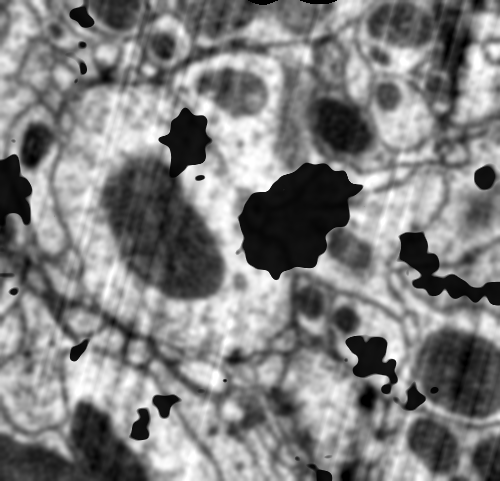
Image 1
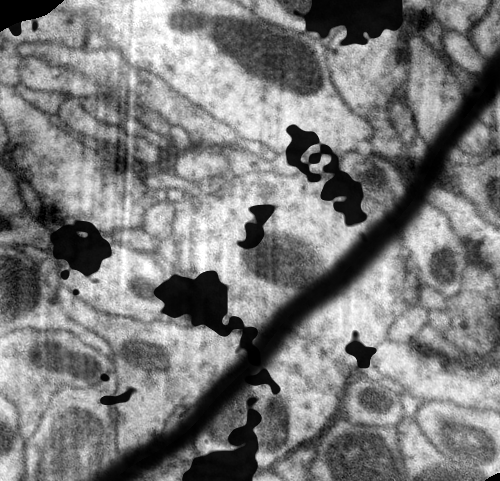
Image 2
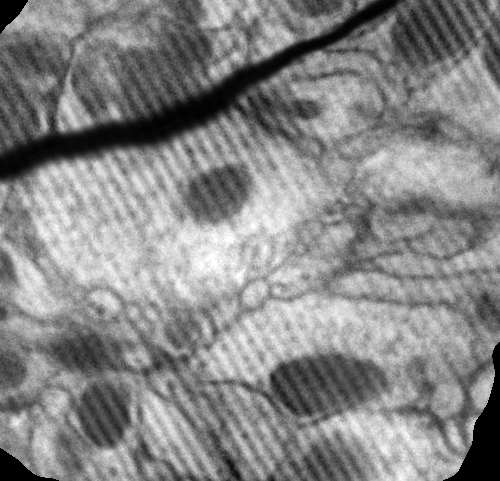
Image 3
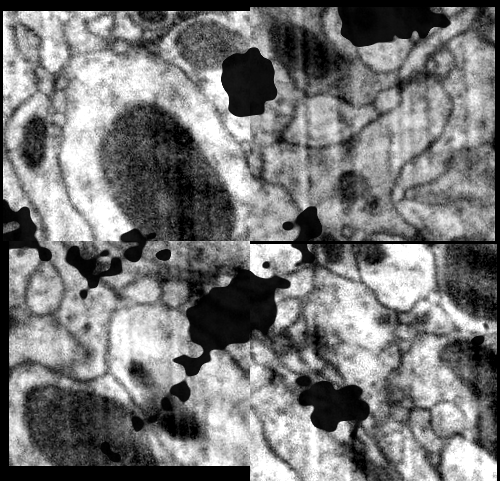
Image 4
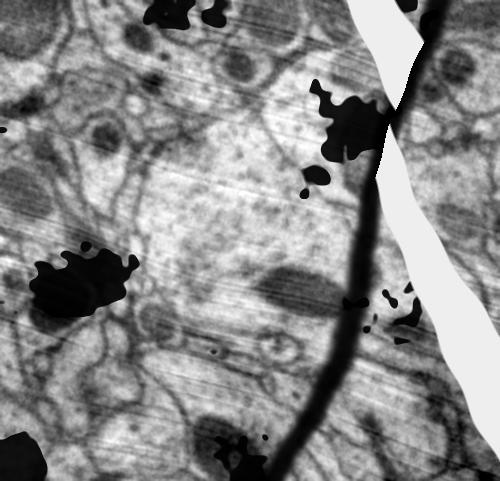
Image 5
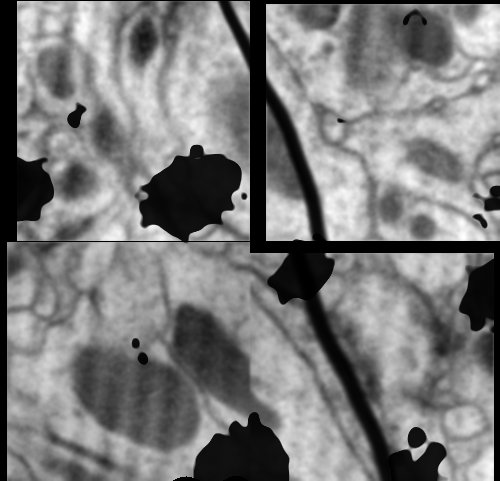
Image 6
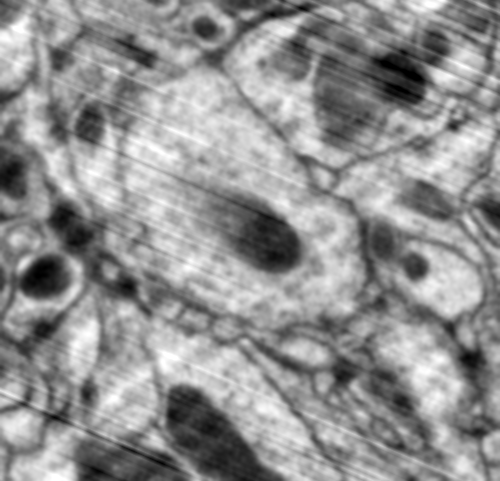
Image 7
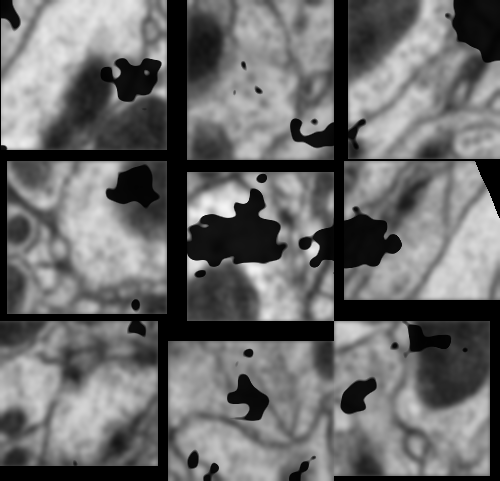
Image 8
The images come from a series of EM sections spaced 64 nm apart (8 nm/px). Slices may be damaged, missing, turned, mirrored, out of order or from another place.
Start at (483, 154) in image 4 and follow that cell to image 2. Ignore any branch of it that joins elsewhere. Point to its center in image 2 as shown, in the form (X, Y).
(23, 368)

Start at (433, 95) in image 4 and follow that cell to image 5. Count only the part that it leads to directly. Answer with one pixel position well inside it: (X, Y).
(446, 196)

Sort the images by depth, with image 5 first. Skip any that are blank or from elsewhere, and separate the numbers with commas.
5, 3, 2, 7, 6, 1, 8, 4

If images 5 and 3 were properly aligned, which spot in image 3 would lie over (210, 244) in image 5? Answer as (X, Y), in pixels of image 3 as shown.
(138, 224)

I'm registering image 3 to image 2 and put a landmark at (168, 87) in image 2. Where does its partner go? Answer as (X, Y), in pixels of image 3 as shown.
(395, 302)

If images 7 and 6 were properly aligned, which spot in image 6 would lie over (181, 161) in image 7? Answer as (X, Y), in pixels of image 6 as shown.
(230, 80)

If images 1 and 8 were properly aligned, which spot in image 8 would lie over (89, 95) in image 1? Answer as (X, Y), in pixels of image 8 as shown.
(93, 278)

